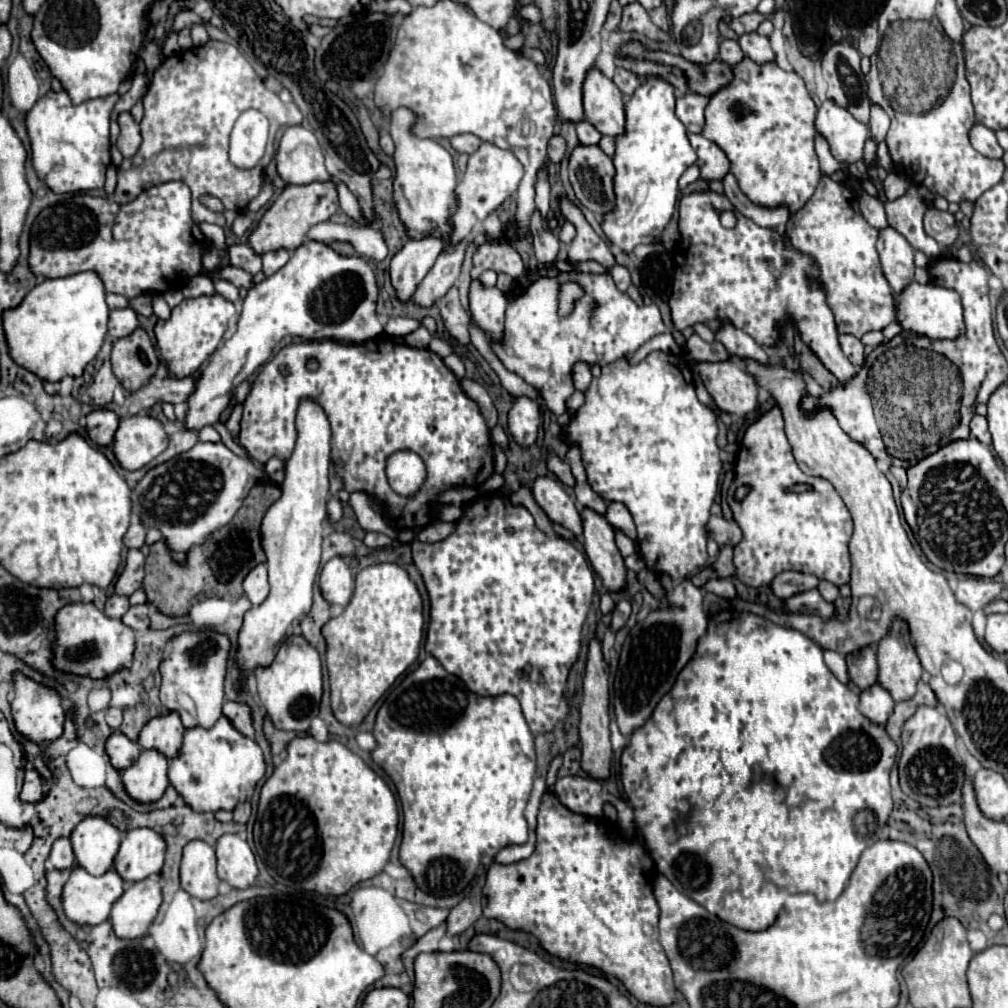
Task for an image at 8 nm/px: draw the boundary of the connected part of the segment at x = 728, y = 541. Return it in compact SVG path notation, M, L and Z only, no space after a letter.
M711 515L707 531L719 545L737 545L741 541L739 525L735 521L725 521L721 515Z

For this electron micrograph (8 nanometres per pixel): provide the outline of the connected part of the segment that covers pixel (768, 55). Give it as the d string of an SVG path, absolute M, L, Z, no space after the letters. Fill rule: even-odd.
M759 33L741 35L737 41L739 41L743 53L745 53L749 59L753 59L755 63L767 63L767 61L773 61L773 59L775 59L775 53L771 51L769 39L763 37L763 35L759 35Z

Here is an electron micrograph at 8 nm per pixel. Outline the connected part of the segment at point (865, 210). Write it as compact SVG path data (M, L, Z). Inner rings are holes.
M863 193L859 197L859 207L861 207L861 213L863 217L867 219L867 223L871 223L873 227L881 229L881 227L887 227L887 219L885 219L885 211L883 211L883 203L867 193Z

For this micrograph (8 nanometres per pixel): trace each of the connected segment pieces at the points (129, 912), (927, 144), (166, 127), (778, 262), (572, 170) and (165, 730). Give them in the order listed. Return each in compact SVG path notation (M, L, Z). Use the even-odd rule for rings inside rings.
M147 877L143 881L125 887L123 895L111 907L109 921L119 939L137 939L147 935L161 905L159 877Z
M964 59L957 61L956 70L957 79L947 99L939 105L931 103L931 107L927 107L927 111L919 111L919 115L911 115L911 111L895 112L891 109L889 101L883 97L877 69L871 69L867 73L867 85L869 85L869 99L881 105L891 115L891 125L885 141L895 169L909 171L911 167L913 171L925 171L925 177L921 181L923 187L927 187L933 195L945 197L947 201L959 199L961 203L961 201L975 201L983 191L999 183L1005 165L1001 159L987 159L971 147L969 129L975 125L975 111L971 103Z
M207 41L203 47L193 47L187 51L179 51L171 57L167 57L161 67L153 73L153 81L143 97L143 119L139 123L141 127L141 147L137 149L137 153L129 159L123 159L123 163L117 169L117 189L113 193L113 199L123 205L123 203L131 203L131 199L135 199L141 191L153 187L153 185L161 185L165 181L183 181L193 195L193 207L191 207L191 217L195 219L195 223L215 223L215 225L225 225L225 217L223 213L215 213L209 207L205 207L201 203L203 195L211 195L217 197L225 209L235 209L235 211L243 211L247 207L247 203L259 195L261 183L263 183L263 169L269 165L271 157L273 157L273 141L275 141L275 133L279 127L287 125L301 125L303 115L297 109L297 105L287 105L283 103L277 93L269 91L263 85L263 79L253 71L253 67L249 65L249 61L245 59L245 55L229 43L221 43L221 41ZM245 109L257 109L261 111L269 123L269 135L271 135L271 149L267 149L267 155L251 169L239 169L229 161L229 133L233 129L233 123L237 121L237 117L245 111Z
M697 191L683 195L679 201L679 241L675 245L675 275L669 297L671 321L675 329L685 329L695 323L705 323L713 331L719 331L723 323L731 323L733 327L749 333L759 345L773 347L779 341L781 327L777 321L791 321L799 331L803 343L819 355L819 361L841 381L847 383L857 371L851 361L843 355L837 341L837 327L833 321L833 313L827 305L825 287L819 279L819 267L811 255L799 253L793 247L785 245L783 235L777 229L765 229L755 225L751 219L733 209L725 195L715 191ZM717 211L733 211L737 217L737 225L733 229L725 229L719 221Z
M577 145L569 155L569 181L581 205L597 217L615 205L613 193L615 167L599 145Z
M177 713L161 715L151 719L139 733L137 743L145 749L155 749L161 755L167 755L167 759L173 759L179 755L179 747L183 743L183 723Z

